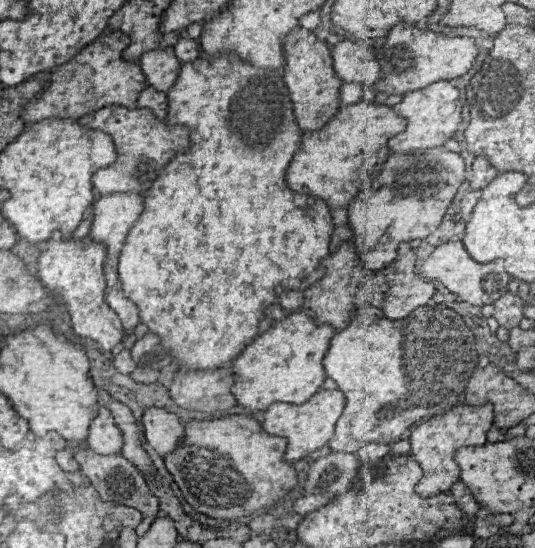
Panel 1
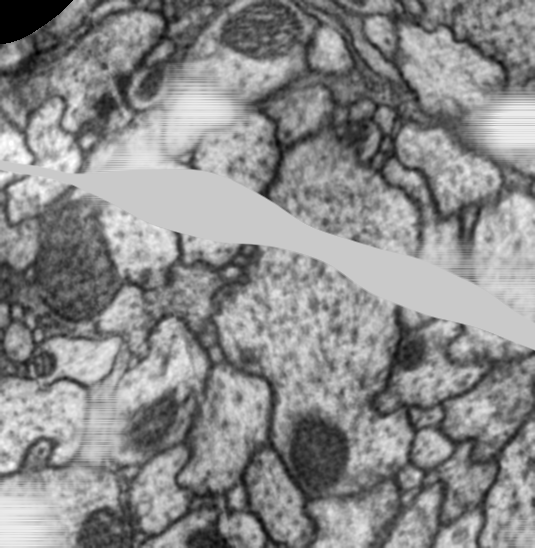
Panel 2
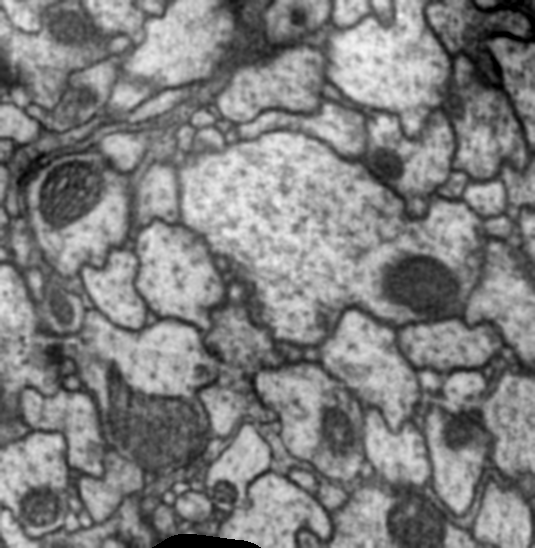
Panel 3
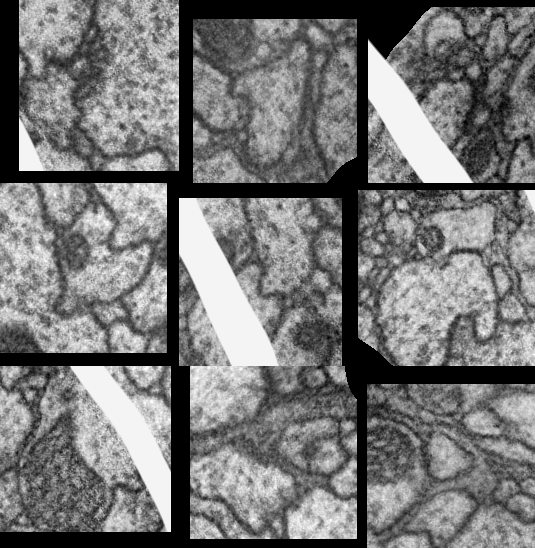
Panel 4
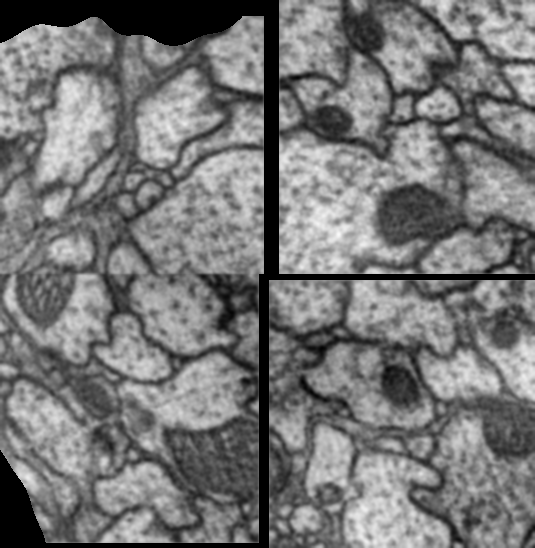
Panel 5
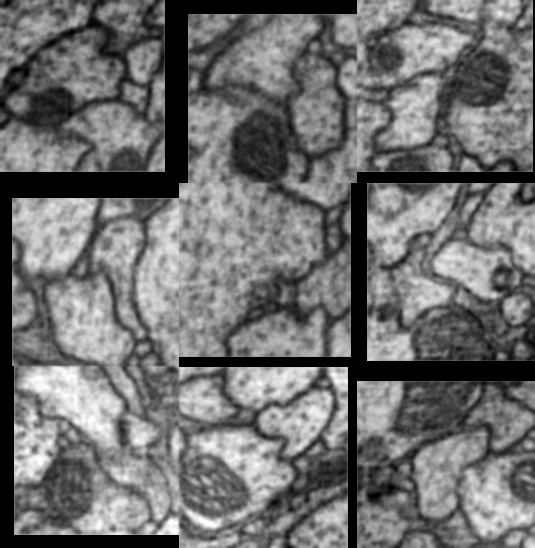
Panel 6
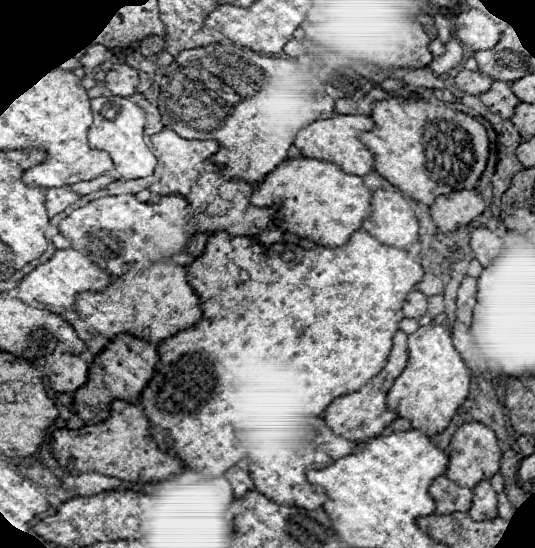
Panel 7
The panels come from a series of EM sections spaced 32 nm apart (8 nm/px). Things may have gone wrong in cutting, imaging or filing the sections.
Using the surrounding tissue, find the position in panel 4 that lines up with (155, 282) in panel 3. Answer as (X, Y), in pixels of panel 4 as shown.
(26, 5)

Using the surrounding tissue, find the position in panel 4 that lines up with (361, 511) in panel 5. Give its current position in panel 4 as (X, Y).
(427, 275)

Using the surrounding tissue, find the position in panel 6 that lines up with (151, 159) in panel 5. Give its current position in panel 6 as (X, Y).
(120, 354)

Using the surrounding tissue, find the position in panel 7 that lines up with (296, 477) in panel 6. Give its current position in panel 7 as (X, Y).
(379, 102)

